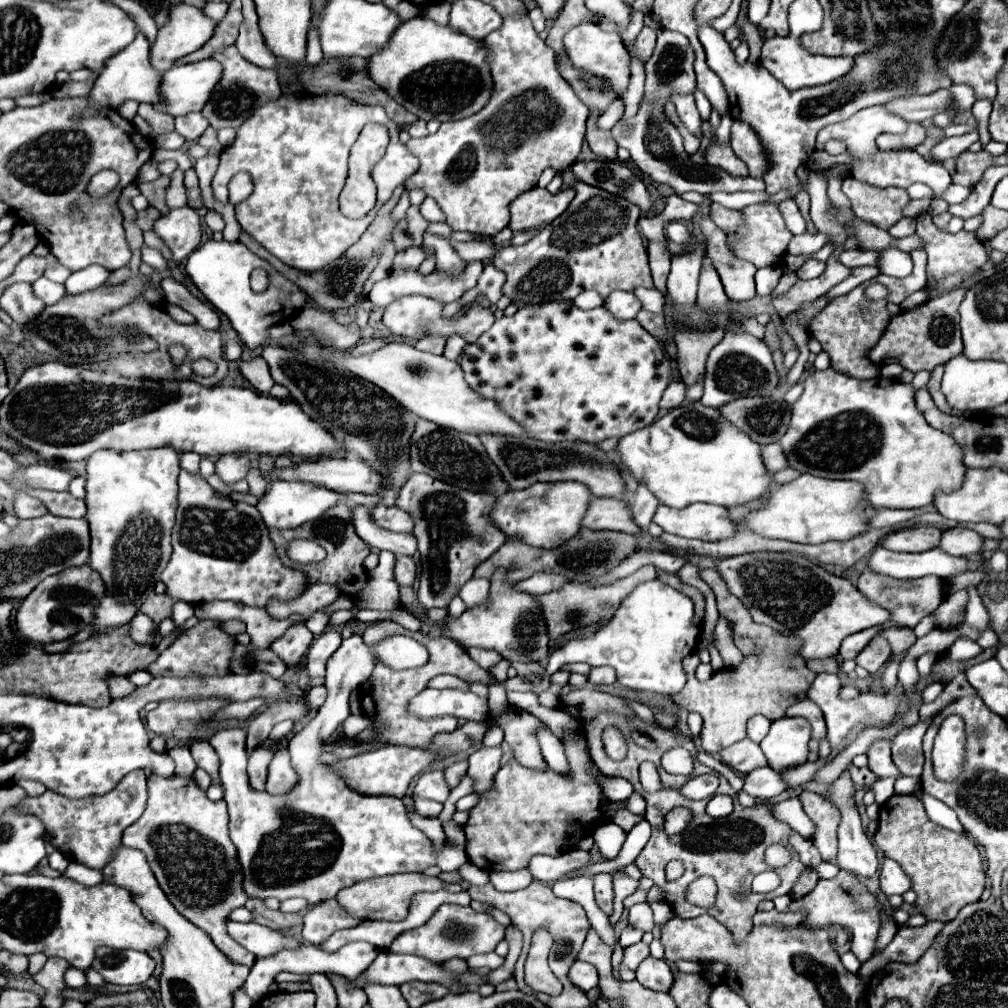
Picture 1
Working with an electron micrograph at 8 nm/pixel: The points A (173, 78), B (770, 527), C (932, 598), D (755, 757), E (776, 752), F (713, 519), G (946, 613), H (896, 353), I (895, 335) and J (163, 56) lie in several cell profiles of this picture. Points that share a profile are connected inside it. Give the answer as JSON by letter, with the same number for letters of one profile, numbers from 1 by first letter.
{"A":1,"B":2,"C":3,"D":4,"E":5,"F":6,"G":7,"H":8,"I":8,"J":9}

